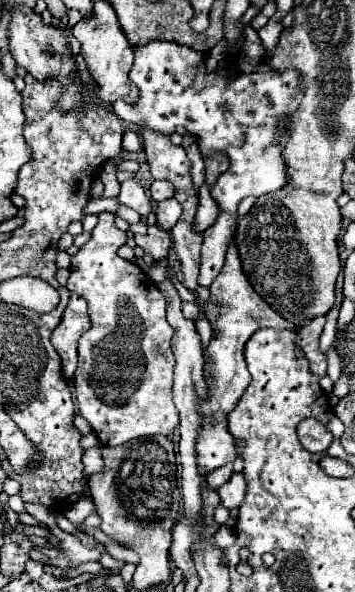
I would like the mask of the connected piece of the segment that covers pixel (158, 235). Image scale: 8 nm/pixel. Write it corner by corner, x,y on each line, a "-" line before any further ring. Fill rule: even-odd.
157,225
147,227
147,233
145,233
145,235
135,235
135,243
137,243
145,253
151,253
153,259
163,259
163,257
167,257
169,247
171,247
169,233
163,231
163,229
159,229

